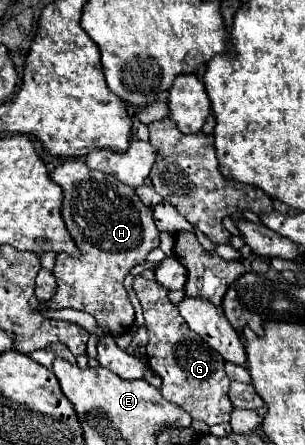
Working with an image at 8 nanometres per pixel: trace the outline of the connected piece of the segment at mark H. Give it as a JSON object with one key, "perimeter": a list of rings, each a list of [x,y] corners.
{"perimeter":[[[65,160],[55,166],[49,178],[63,188],[61,216],[81,254],[79,264],[71,264],[71,270],[63,270],[59,258],[55,260],[53,276],[57,278],[57,294],[45,304],[49,310],[75,308],[89,312],[105,334],[121,336],[135,322],[135,310],[123,288],[123,278],[159,246],[153,210],[141,202],[135,188],[121,184],[111,174],[87,168],[85,162]]]}

